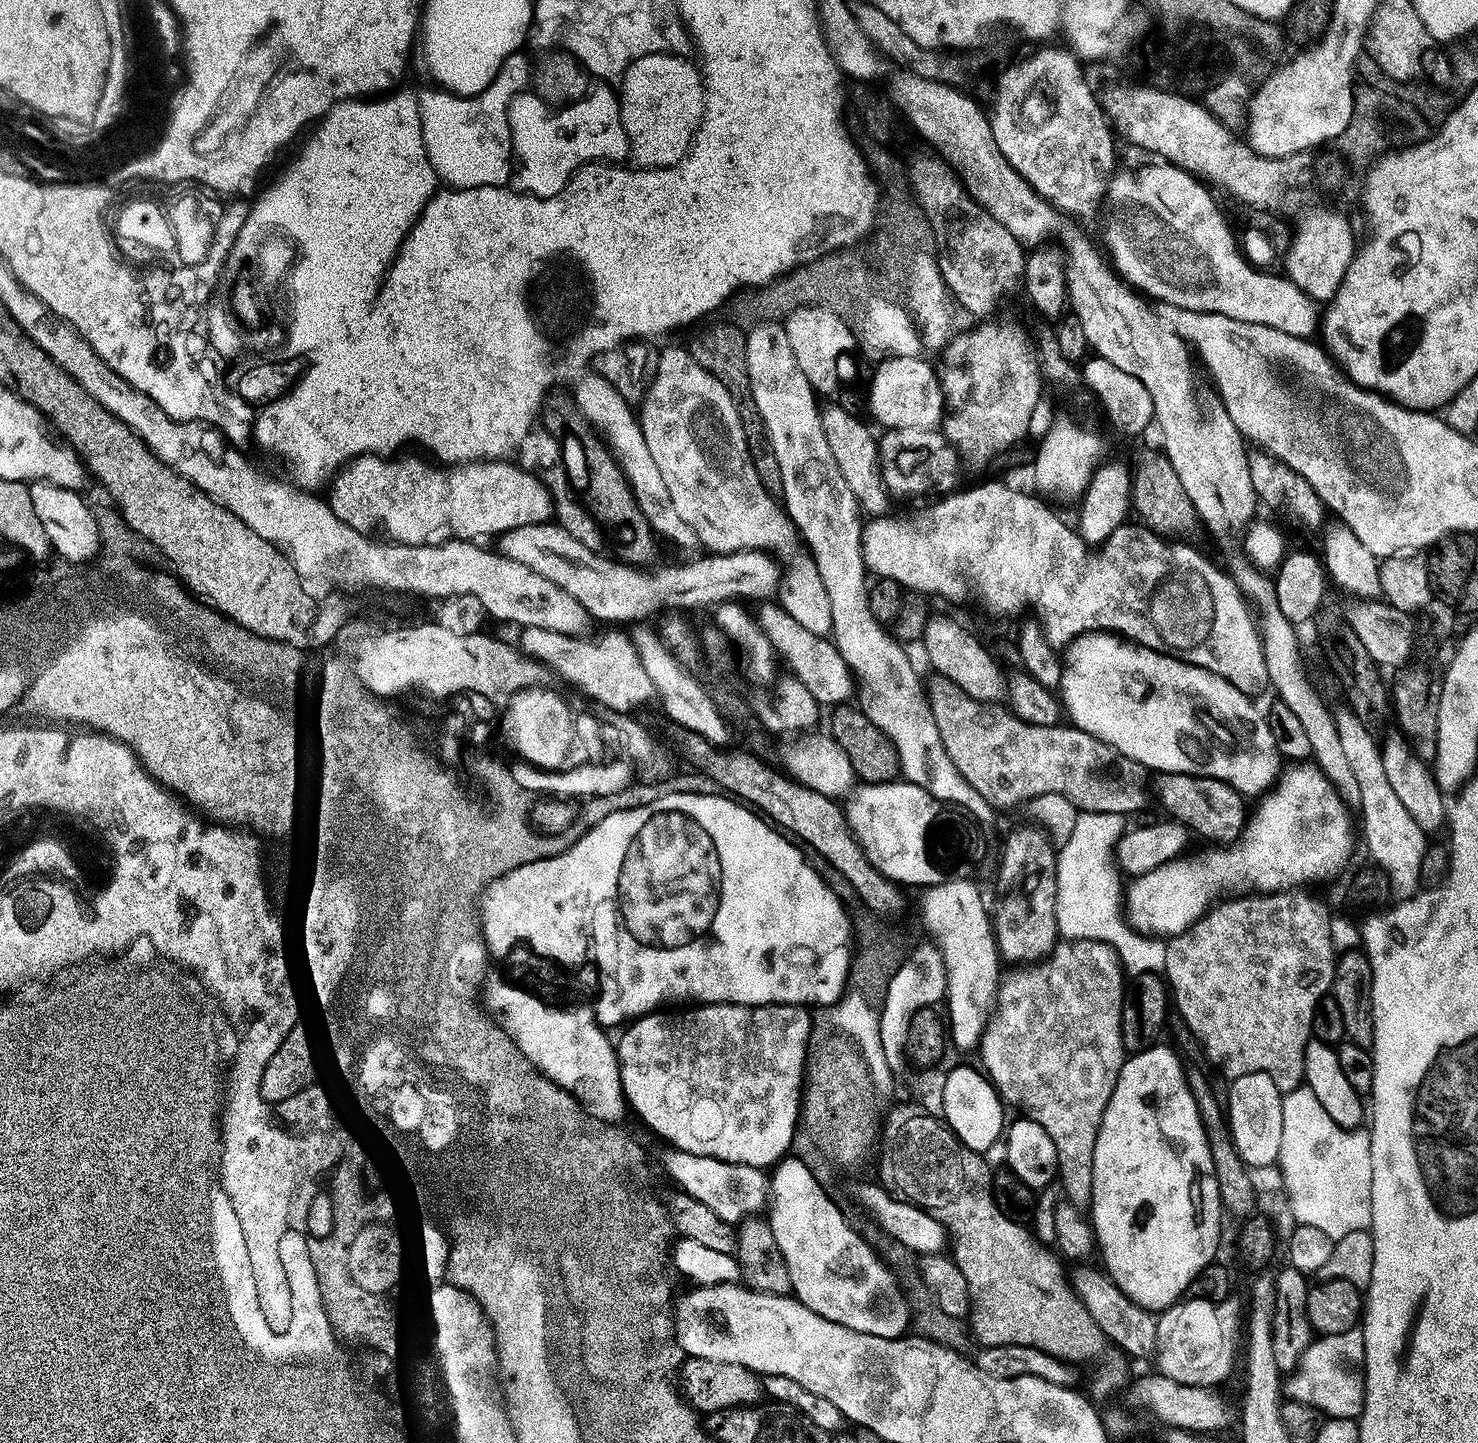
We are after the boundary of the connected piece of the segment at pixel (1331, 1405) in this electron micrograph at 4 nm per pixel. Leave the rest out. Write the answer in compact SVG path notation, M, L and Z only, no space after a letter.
M1359 1327L1342 1334L1313 1339L1296 1363L1296 1371L1283 1381L1282 1392L1288 1400L1297 1400L1316 1409L1317 1413L1334 1420L1356 1420L1364 1408L1364 1334Z

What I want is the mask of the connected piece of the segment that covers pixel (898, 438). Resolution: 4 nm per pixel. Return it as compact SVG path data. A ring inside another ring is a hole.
M890 428L878 440L878 471L885 488L893 497L924 496L927 492L948 494L957 487L962 475L961 458L943 433L936 428ZM906 472L912 472L912 478L904 478Z

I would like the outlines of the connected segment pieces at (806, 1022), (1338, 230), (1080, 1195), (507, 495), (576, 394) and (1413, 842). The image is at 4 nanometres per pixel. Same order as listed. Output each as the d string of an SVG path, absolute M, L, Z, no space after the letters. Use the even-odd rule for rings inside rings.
M700 1004L683 1009L686 1018L682 1020L682 1010L657 1010L639 1017L623 1029L624 1037L618 1040L620 1058L620 1081L624 1084L625 1101L661 1136L669 1140L673 1149L689 1152L695 1156L709 1156L730 1163L744 1163L752 1167L767 1169L775 1166L789 1155L792 1139L796 1136L796 1122L801 1119L802 1085L805 1081L806 1061L809 1059L808 1035L812 1032L809 1009L799 1004L766 1004L749 1006L746 1004Z
M1308 208L1294 224L1292 244L1285 253L1287 279L1315 303L1324 304L1336 296L1346 270L1355 256L1352 228L1340 212L1332 208Z
M1074 940L1057 943L1051 954L1045 956L1043 960L1037 960L1036 963L1030 965L1016 966L1008 971L1001 975L996 989L994 1011L988 1017L988 1022L984 1026L984 1034L981 1036L978 1045L978 1053L980 1052L981 1058L984 1059L984 1064L982 1063L983 1071L996 1087L1001 1101L1007 1102L1009 1105L1012 1103L1014 1107L1021 1108L1024 1111L1021 1113L1027 1119L1038 1122L1038 1126L1042 1126L1042 1130L1046 1130L1046 1134L1050 1134L1050 1142L1054 1142L1054 1150L1056 1151L1058 1184L1064 1187L1063 1195L1066 1199L1077 1206L1091 1205L1092 1183L1094 1182L1094 1174L1092 1173L1094 1146L1098 1142L1098 1130L1102 1126L1102 1114L1110 1102L1110 1094L1114 1094L1118 1074L1122 1070L1126 1059L1124 1043L1122 1042L1122 1026L1120 1025L1122 1002L1126 991L1124 965L1121 964L1118 954L1109 944L1103 944L1097 940Z
M357 456L356 459L348 461L330 481L330 487L327 489L326 501L332 508L334 514L352 527L356 531L365 534L371 533L371 528L375 524L381 524L389 541L397 544L440 544L446 543L447 540L470 540L479 541L479 536L499 537L501 533L514 530L516 527L530 526L531 524L543 524L553 519L552 495L544 488L543 482L536 476L532 476L526 470L520 468L516 462L509 462L507 459L499 460L481 460L471 464L458 464L455 466L437 466L435 463L427 464L424 460L415 460L414 457L408 456L405 460L396 460L400 458L385 458L383 456Z
M590 370L581 373L574 382L572 395L575 403L581 410L593 429L602 437L608 445L611 453L616 458L616 462L623 470L628 484L632 487L635 500L639 508L646 517L647 522L659 537L664 537L672 543L690 550L699 547L699 540L694 530L678 518L678 512L674 509L674 504L670 501L670 494L659 473L658 466L654 463L654 458L647 449L645 436L641 432L639 419L635 416L631 405L620 394L614 385L606 378ZM632 411L632 412L631 412Z
M1345 711L1344 714L1344 717L1339 717L1337 730L1342 740L1343 753L1350 762L1361 791L1358 813L1364 819L1364 844L1374 863L1389 876L1391 895L1396 898L1414 896L1421 887L1420 867L1424 852L1430 846L1429 837L1390 787L1386 769L1382 767L1382 748L1378 740L1366 732L1352 711Z

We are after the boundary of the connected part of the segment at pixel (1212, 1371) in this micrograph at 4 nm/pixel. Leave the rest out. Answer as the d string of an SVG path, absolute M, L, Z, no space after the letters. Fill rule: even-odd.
M1184 1298L1172 1304L1159 1313L1157 1319L1157 1342L1154 1353L1156 1360L1155 1371L1166 1378L1186 1386L1212 1388L1219 1386L1232 1372L1236 1364L1236 1339L1242 1336L1242 1312L1240 1316L1240 1304L1235 1298L1227 1300L1198 1300Z

